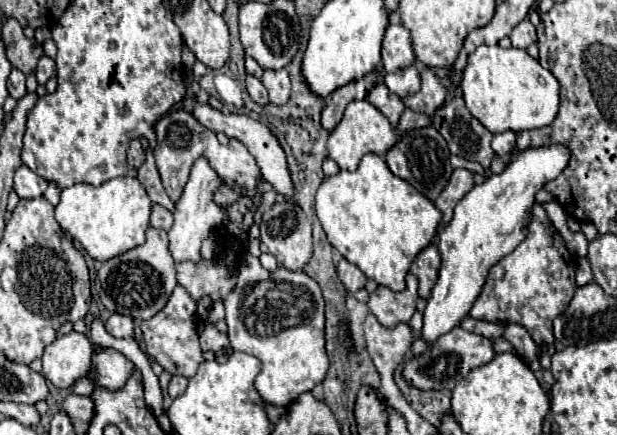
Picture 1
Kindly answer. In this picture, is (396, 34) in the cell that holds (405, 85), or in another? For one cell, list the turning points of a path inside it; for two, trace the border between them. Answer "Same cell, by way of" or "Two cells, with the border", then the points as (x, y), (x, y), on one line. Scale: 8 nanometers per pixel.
Two cells, with the border (383, 73), (394, 73), (395, 71), (403, 69), (403, 67), (408, 67), (411, 63), (415, 62)

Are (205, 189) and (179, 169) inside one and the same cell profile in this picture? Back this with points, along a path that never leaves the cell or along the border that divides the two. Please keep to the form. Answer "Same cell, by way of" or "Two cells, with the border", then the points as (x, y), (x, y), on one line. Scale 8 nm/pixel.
Two cells, with the border (174, 202), (177, 202), (181, 193), (183, 193), (183, 189), (189, 180), (191, 167), (199, 157), (206, 157), (210, 164), (215, 166)

